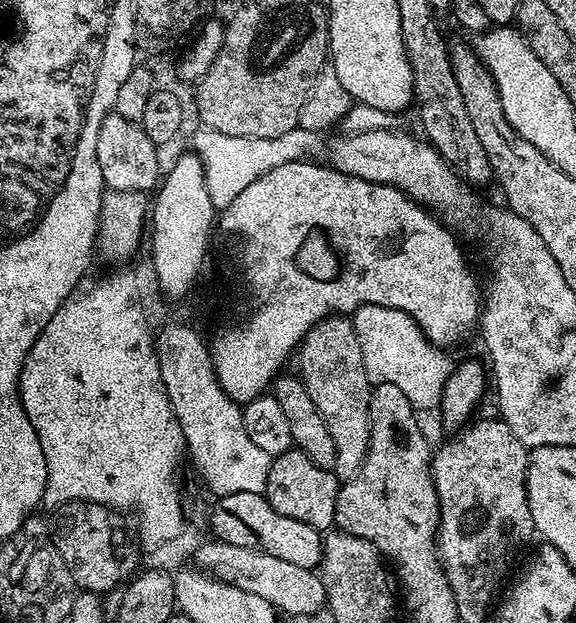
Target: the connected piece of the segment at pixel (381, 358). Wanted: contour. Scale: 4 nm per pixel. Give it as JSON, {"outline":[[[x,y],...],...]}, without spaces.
{"outline":[[[367,304],[356,309],[351,321],[361,343],[362,362],[370,381],[398,386],[417,410],[435,409],[454,367],[454,360],[447,356],[449,353],[430,343],[414,317],[401,308]]]}

